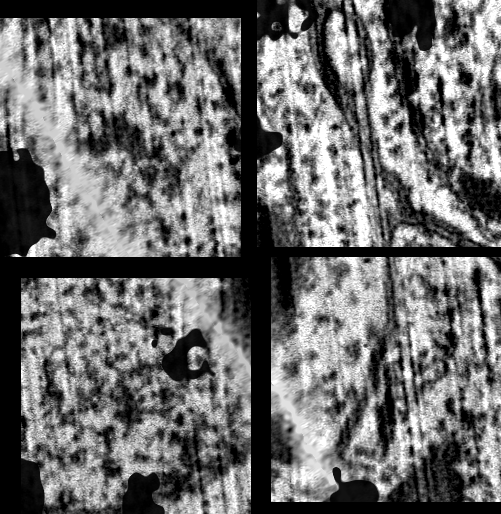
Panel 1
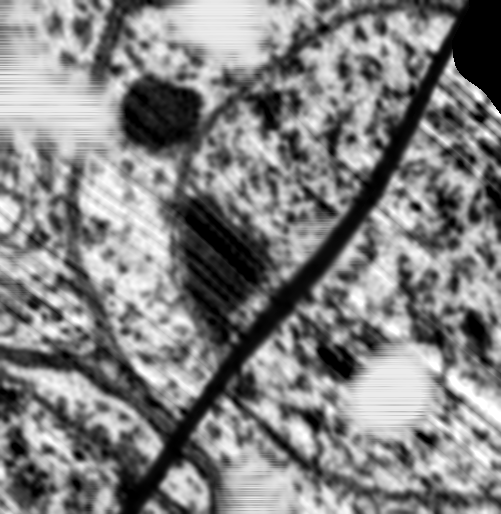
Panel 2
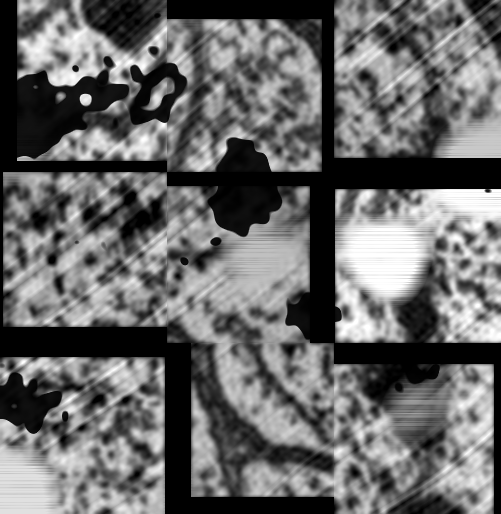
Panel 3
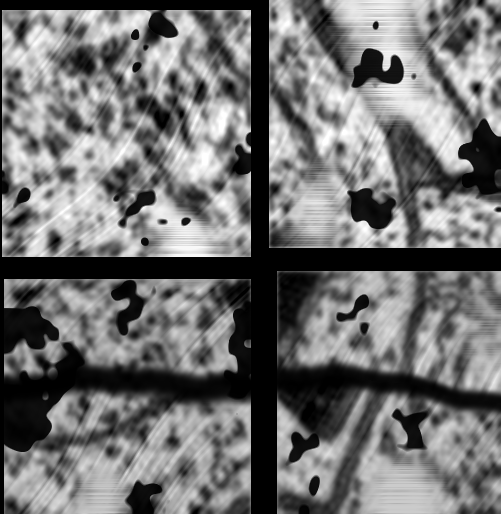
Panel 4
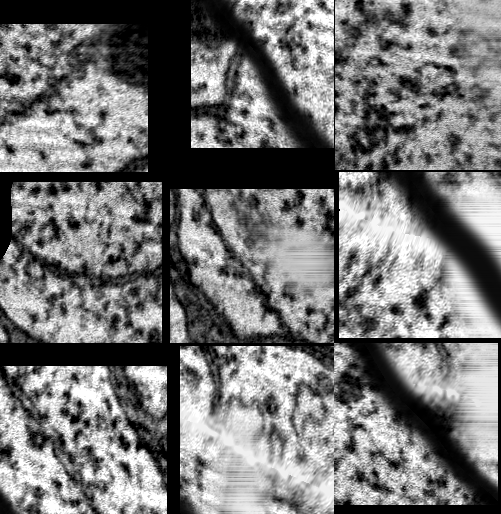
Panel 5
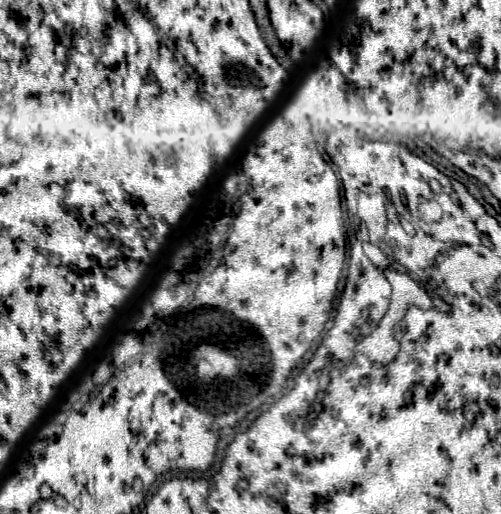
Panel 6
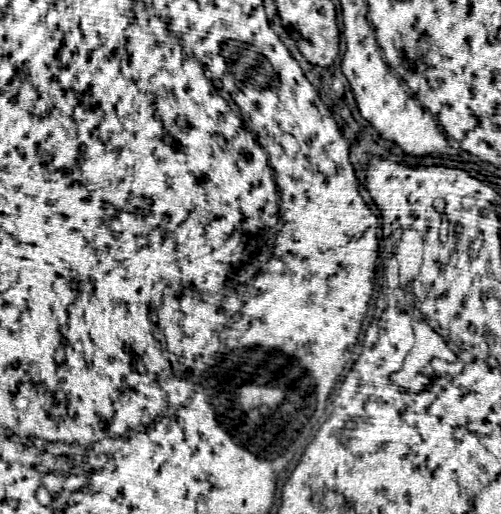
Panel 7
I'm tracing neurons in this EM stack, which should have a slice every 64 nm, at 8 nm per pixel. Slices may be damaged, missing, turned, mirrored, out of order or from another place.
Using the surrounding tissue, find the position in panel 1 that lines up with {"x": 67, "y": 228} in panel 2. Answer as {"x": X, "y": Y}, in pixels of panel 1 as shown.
{"x": 384, "y": 361}

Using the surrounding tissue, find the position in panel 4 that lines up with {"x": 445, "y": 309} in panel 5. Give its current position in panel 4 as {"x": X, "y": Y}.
{"x": 54, "y": 182}

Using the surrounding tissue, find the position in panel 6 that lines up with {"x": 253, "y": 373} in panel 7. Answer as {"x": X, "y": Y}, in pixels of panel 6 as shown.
{"x": 211, "y": 329}

